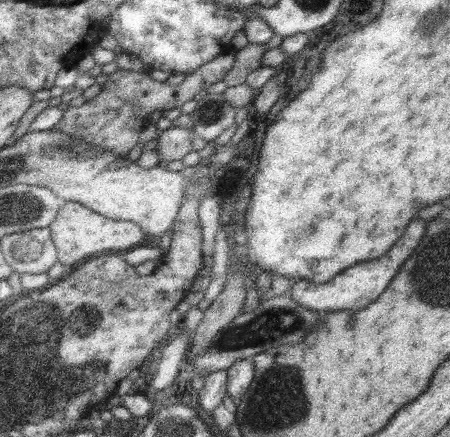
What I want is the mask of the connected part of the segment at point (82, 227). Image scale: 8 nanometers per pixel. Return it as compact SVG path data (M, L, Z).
M64 201L48 228L50 238L57 251L57 262L68 267L75 267L78 260L88 258L96 252L128 250L128 248L140 244L146 235L136 223L106 218L88 208L82 208L81 204L72 201Z

